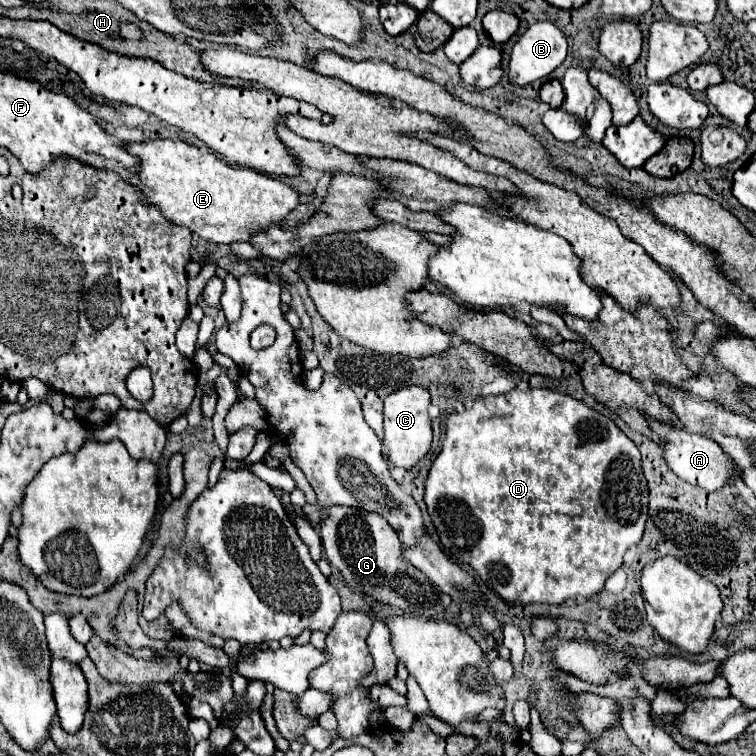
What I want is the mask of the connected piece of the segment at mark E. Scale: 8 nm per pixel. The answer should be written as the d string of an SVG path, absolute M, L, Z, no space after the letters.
M156 139L148 143L130 143L128 151L140 157L138 179L144 185L140 187L140 191L148 197L148 201L152 205L158 205L162 215L166 219L172 219L172 223L186 225L192 233L212 243L232 243L232 241L244 243L252 239L252 233L262 233L264 229L270 229L300 205L300 193L290 185L286 185L284 181L268 177L252 167L228 165L224 163L224 159L218 159L216 153L202 151L180 139L176 141Z

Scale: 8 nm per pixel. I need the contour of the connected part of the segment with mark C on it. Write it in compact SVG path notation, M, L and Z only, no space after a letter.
M404 387L384 399L384 447L396 467L414 467L432 445L432 423L428 417L430 393L424 387Z

